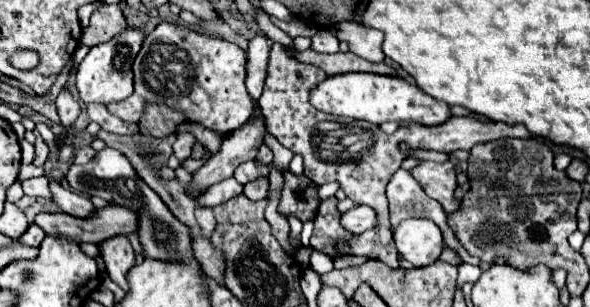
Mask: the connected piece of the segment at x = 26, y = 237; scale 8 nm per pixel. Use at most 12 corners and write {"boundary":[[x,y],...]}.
{"boundary":[[31,224],[27,232],[17,238],[19,244],[37,248],[43,232],[37,224]]}

